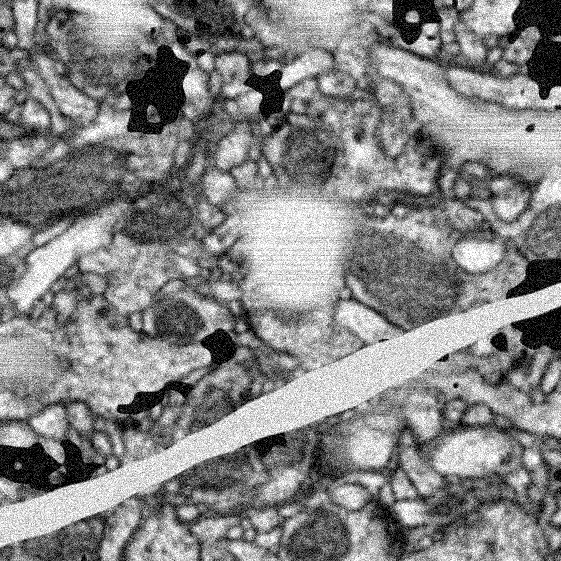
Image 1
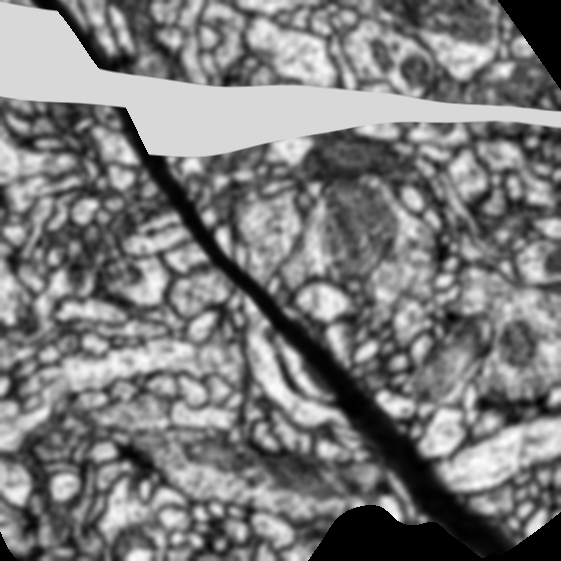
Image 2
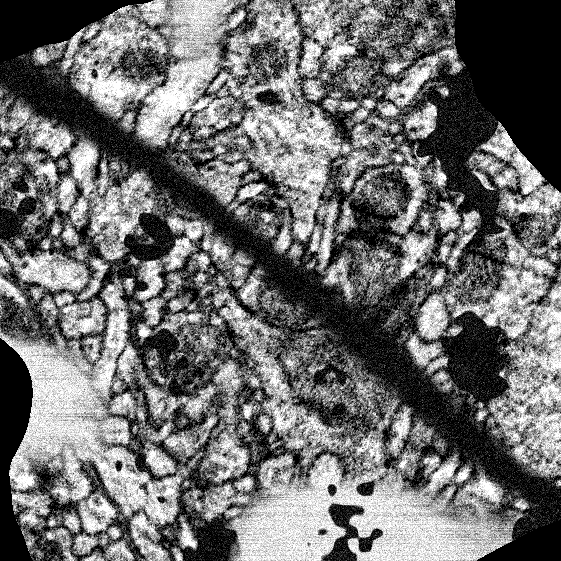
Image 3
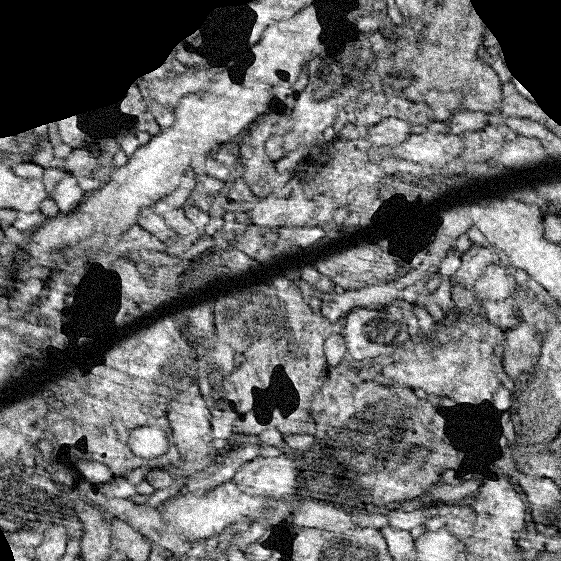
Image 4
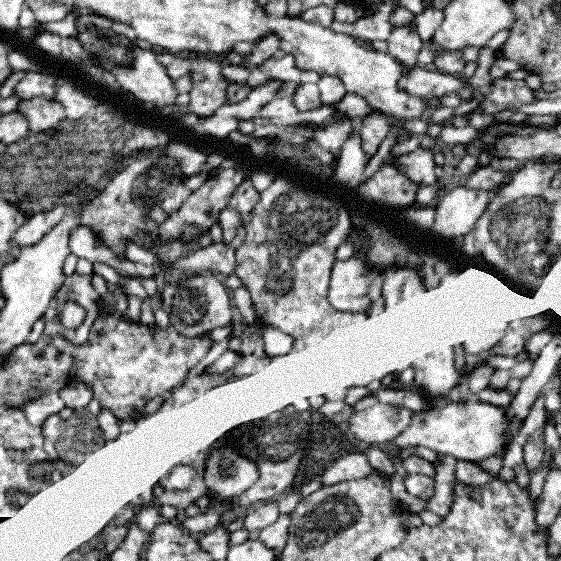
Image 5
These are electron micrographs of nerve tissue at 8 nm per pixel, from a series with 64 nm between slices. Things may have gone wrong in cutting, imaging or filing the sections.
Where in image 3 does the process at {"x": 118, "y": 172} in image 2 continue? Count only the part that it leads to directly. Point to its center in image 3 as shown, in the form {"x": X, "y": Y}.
{"x": 275, "y": 476}

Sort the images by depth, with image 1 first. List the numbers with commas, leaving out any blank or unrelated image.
1, 3, 5, 4, 2

